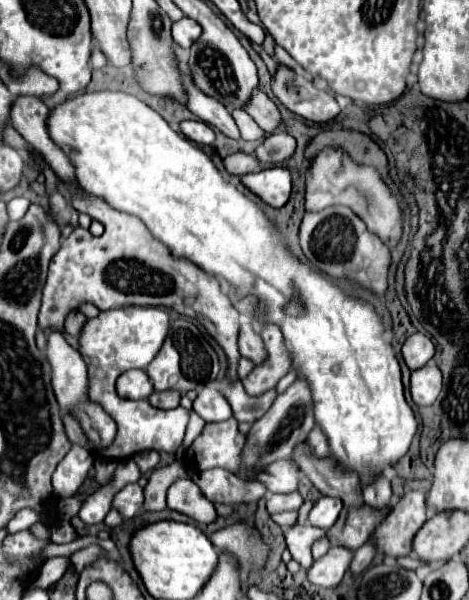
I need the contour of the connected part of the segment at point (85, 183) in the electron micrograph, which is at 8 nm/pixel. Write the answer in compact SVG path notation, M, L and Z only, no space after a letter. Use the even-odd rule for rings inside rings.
M109 90L77 94L73 100L65 100L61 108L51 110L49 136L53 136L57 146L73 160L77 182L85 192L109 200L111 208L117 208L119 212L135 214L175 256L187 258L201 270L237 286L239 296L253 294L257 298L259 316L281 326L285 344L293 356L293 366L299 366L299 376L305 378L313 390L315 420L329 438L329 456L335 458L343 470L359 472L361 484L367 486L383 472L385 464L393 466L407 452L411 438L415 436L415 416L403 396L399 362L391 346L381 340L381 318L367 302L345 296L327 276L291 256L291 252L279 244L283 238L273 228L273 222L267 220L241 188L223 180L203 150L191 144L181 132L171 130L171 126L139 98ZM291 286L299 290L299 296L307 306L301 316L287 316L283 312L283 306L293 292Z

